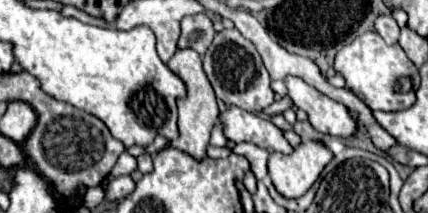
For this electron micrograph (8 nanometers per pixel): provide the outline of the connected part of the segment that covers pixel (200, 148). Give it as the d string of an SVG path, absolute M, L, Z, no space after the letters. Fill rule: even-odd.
M176 50L176 54L168 60L168 68L182 78L186 84L186 96L178 100L178 130L180 138L174 142L174 148L194 156L194 158L204 158L206 156L206 146L210 140L210 130L214 122L218 120L218 106L216 106L216 96L214 90L202 70L202 56L196 54L194 50Z

